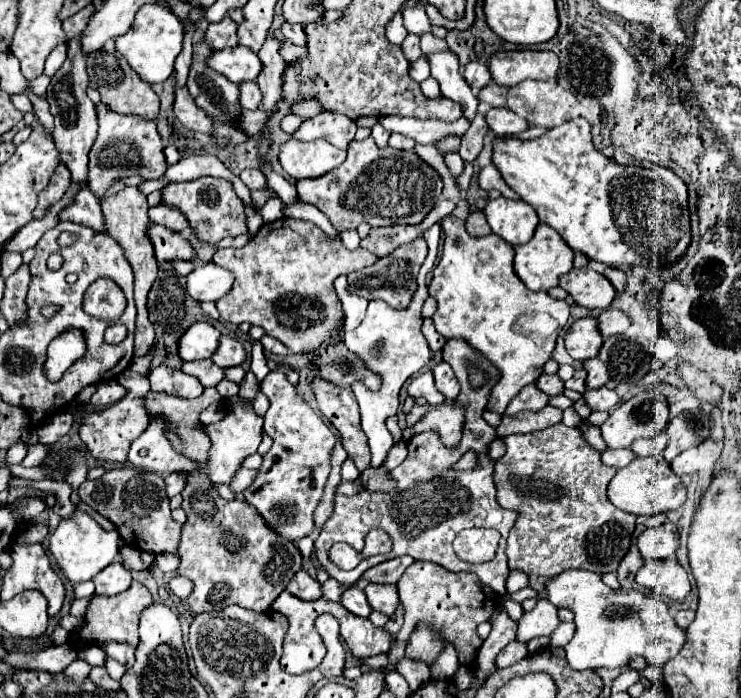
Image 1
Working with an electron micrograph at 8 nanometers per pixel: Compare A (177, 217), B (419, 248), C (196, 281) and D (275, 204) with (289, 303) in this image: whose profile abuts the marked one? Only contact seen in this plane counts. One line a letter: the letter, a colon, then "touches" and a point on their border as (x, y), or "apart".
A: apart
B: touches (363, 268)
C: touches (230, 272)
D: touches (273, 221)

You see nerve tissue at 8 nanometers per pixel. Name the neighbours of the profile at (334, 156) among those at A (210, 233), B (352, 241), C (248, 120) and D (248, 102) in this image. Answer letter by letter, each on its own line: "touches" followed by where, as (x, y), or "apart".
A: apart
B: apart
C: apart
D: apart

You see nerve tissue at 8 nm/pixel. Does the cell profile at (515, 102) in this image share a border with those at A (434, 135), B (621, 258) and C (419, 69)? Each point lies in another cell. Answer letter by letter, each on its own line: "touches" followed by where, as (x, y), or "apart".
A: apart
B: touches (563, 123)
C: apart

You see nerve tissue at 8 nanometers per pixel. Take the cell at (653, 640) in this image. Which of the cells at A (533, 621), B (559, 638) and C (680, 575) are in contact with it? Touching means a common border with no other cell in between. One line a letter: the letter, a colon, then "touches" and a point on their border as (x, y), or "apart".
A: touches (550, 602)
B: touches (573, 633)
C: touches (659, 597)

